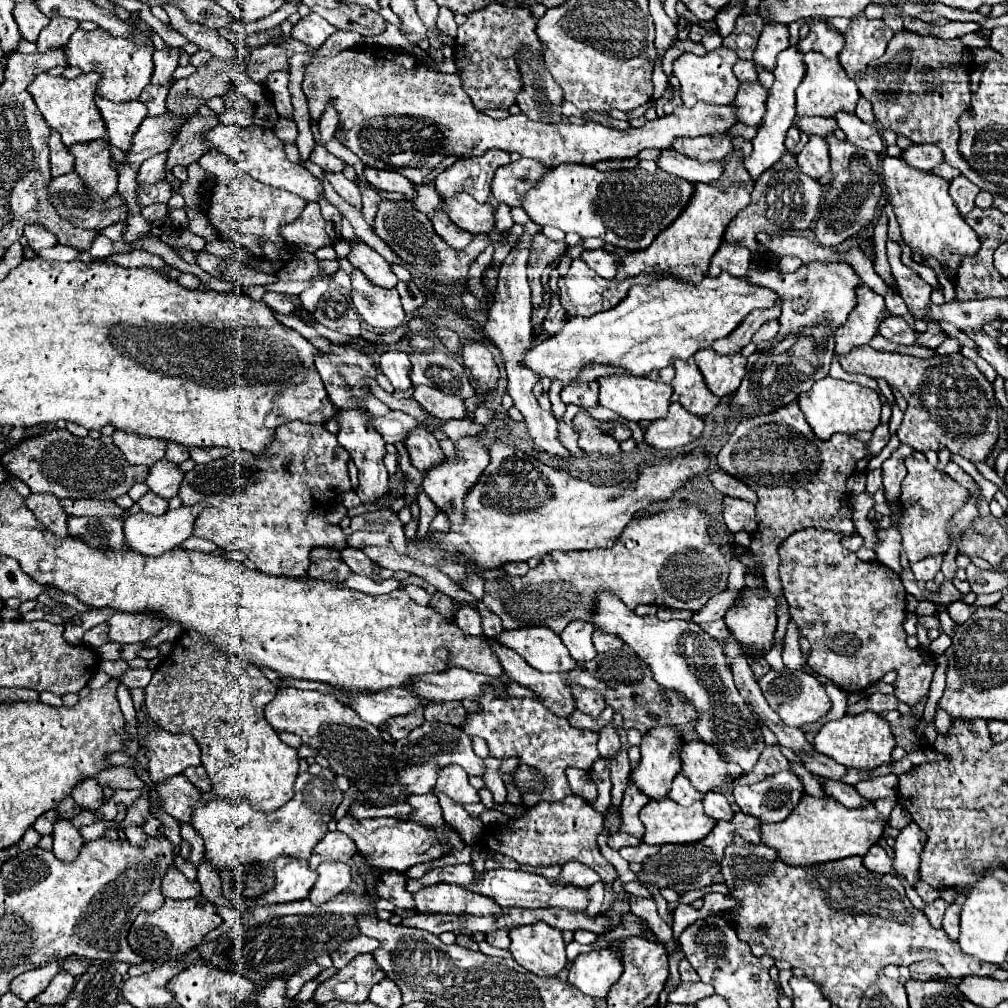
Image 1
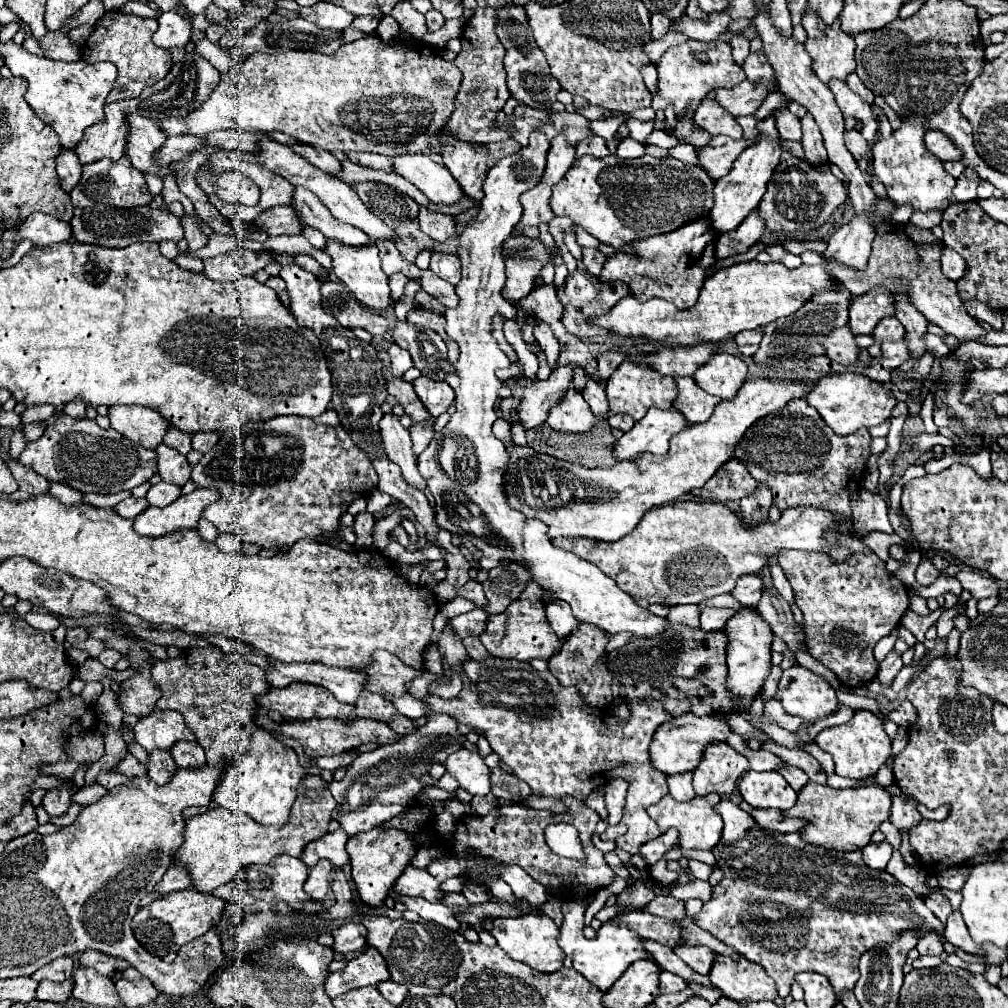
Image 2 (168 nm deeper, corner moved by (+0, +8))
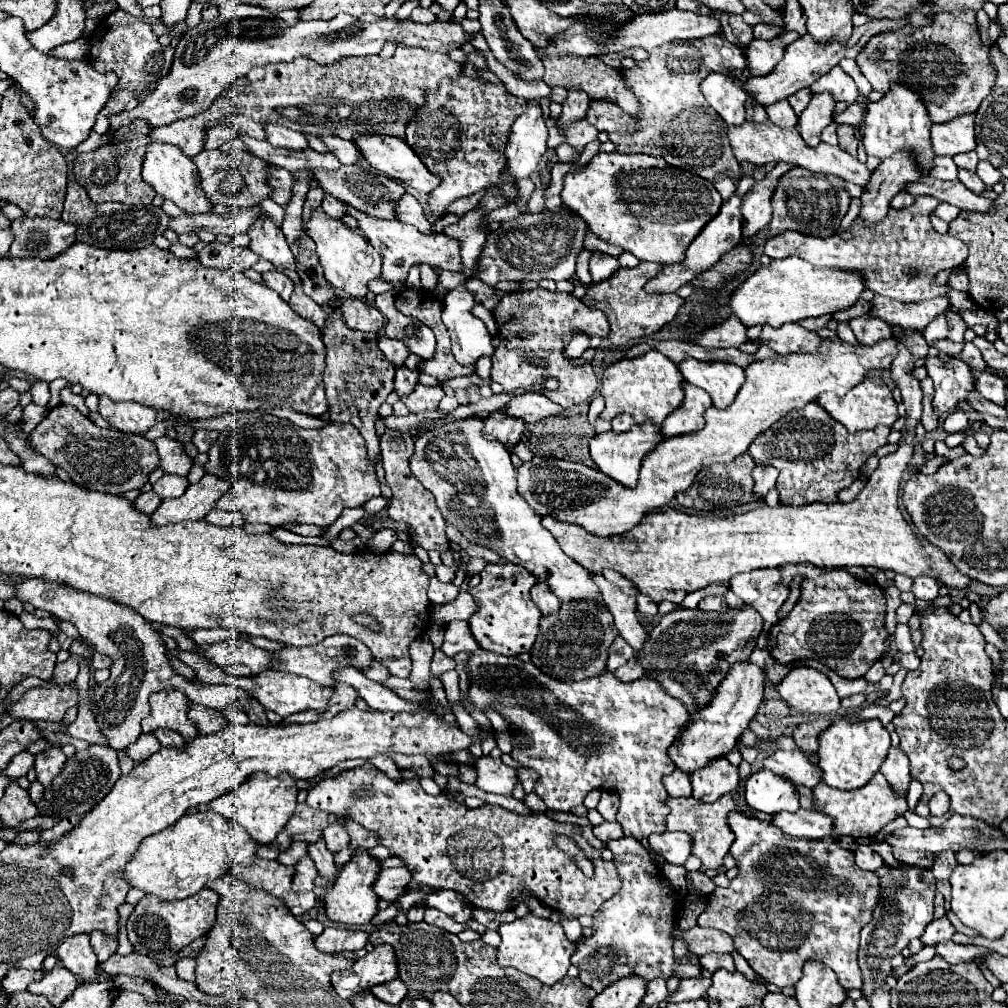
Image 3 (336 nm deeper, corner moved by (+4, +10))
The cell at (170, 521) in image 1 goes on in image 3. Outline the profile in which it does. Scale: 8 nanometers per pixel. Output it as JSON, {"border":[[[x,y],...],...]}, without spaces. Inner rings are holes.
{"border":[[[205,474],[197,484],[191,484],[183,496],[175,500],[163,500],[159,510],[151,518],[151,526],[165,526],[169,522],[181,520],[203,520],[209,510],[215,508],[215,502],[231,488],[229,482]]]}

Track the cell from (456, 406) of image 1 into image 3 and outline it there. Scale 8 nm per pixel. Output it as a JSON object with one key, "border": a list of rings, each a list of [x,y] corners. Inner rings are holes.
{"border":[[[417,382],[413,394],[405,396],[403,402],[409,408],[409,412],[413,412],[413,414],[433,412],[439,406],[443,396],[445,396],[445,392],[443,392],[441,386],[425,386],[425,384]]]}

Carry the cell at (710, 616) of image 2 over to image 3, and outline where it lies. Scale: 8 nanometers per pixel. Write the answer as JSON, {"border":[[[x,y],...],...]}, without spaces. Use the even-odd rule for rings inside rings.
{"border":[[[703,598],[699,602],[699,610],[703,610],[703,612],[727,612],[729,606],[723,602],[723,598]]]}

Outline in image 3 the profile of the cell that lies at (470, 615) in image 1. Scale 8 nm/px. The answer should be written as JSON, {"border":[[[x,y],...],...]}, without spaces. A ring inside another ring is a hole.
{"border":[[[455,620],[445,626],[445,640],[441,646],[441,652],[449,658],[453,658],[457,652],[475,652],[479,644],[475,642],[469,624],[465,620]]]}

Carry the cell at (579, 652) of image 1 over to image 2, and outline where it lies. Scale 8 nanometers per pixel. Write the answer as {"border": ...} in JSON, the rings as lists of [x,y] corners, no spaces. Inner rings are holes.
{"border":[[[553,600],[545,604],[545,614],[547,620],[553,628],[553,632],[563,640],[573,628],[579,626],[579,620],[575,620],[575,616],[571,614],[571,608],[567,608],[567,604],[563,604],[561,600]]]}

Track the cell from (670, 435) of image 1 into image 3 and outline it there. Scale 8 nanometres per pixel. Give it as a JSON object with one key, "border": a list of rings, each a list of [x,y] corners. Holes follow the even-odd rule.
{"border":[[[643,422],[643,424],[635,424],[631,426],[631,430],[627,434],[615,434],[615,432],[605,432],[605,434],[597,434],[589,448],[591,448],[591,458],[595,460],[597,468],[603,470],[603,474],[611,476],[613,480],[625,484],[625,486],[635,486],[637,484],[637,472],[641,466],[641,458],[653,450],[659,442],[661,442],[661,434],[659,434],[659,426],[655,426],[653,422]]]}

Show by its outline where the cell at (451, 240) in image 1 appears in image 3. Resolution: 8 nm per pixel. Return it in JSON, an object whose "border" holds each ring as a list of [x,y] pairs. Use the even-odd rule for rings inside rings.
{"border":[[[405,194],[405,196],[399,200],[395,212],[397,212],[397,218],[399,218],[401,222],[415,226],[421,234],[431,234],[431,222],[429,222],[429,218],[423,214],[423,208],[421,208],[419,200],[413,198],[411,194]]]}

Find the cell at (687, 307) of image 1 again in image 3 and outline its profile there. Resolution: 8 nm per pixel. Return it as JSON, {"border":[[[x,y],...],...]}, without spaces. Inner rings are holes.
{"border":[[[789,256],[783,260],[771,260],[769,266],[759,266],[751,276],[747,276],[747,280],[731,294],[729,308],[747,328],[757,324],[777,328],[787,322],[845,310],[857,302],[863,290],[863,278],[855,272],[817,268],[799,256]]]}

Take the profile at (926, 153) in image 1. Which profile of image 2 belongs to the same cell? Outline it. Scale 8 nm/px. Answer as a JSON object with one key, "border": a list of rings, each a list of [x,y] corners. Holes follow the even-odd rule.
{"border":[[[929,130],[927,134],[925,134],[925,146],[939,158],[939,160],[943,160],[943,162],[947,162],[947,160],[951,160],[951,162],[955,162],[955,160],[961,160],[963,158],[963,152],[953,144],[953,140],[949,140],[943,132],[939,132],[939,130]]]}

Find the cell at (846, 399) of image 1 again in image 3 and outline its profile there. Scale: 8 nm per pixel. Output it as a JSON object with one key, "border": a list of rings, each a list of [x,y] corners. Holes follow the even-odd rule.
{"border":[[[869,376],[863,382],[859,382],[855,388],[851,388],[845,396],[835,396],[835,394],[827,392],[827,394],[821,394],[815,402],[819,406],[823,406],[823,410],[827,410],[827,414],[831,414],[831,418],[841,422],[849,432],[869,430],[869,428],[875,428],[879,424],[891,426],[899,418],[897,402],[893,400],[891,388],[881,380],[873,382]]]}

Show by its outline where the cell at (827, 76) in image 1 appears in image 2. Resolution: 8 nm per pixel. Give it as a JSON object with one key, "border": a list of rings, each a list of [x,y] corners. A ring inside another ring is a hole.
{"border":[[[807,8],[803,22],[807,30],[805,50],[813,60],[813,70],[823,84],[831,78],[845,80],[855,70],[855,40],[841,30],[841,22],[825,24],[813,8]]]}

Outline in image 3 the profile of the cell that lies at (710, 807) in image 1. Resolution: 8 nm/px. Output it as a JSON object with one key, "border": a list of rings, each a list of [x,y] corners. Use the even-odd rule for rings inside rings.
{"border":[[[731,812],[727,822],[735,834],[729,854],[735,858],[739,874],[727,888],[715,888],[715,892],[709,894],[709,904],[705,912],[699,914],[697,924],[703,928],[717,928],[731,936],[735,950],[749,962],[749,966],[779,988],[795,986],[807,960],[819,960],[833,968],[845,990],[861,988],[863,980],[857,966],[859,932],[871,922],[871,910],[875,902],[879,902],[881,878],[875,872],[855,866],[853,852],[843,850],[835,838],[791,838],[771,822],[749,818],[743,812]]]}

